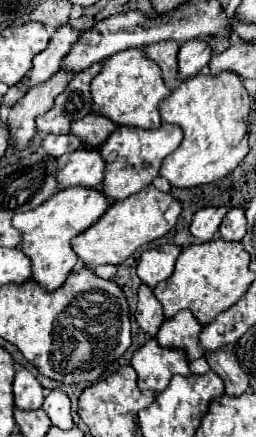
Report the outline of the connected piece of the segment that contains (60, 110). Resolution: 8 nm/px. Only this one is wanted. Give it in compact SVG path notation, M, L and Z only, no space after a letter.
M102 62L88 66L84 72L78 72L66 86L62 94L56 96L54 108L46 114L38 116L36 126L38 132L50 132L50 134L68 134L70 124L78 118L84 118L92 112L92 92L90 82L100 72Z

